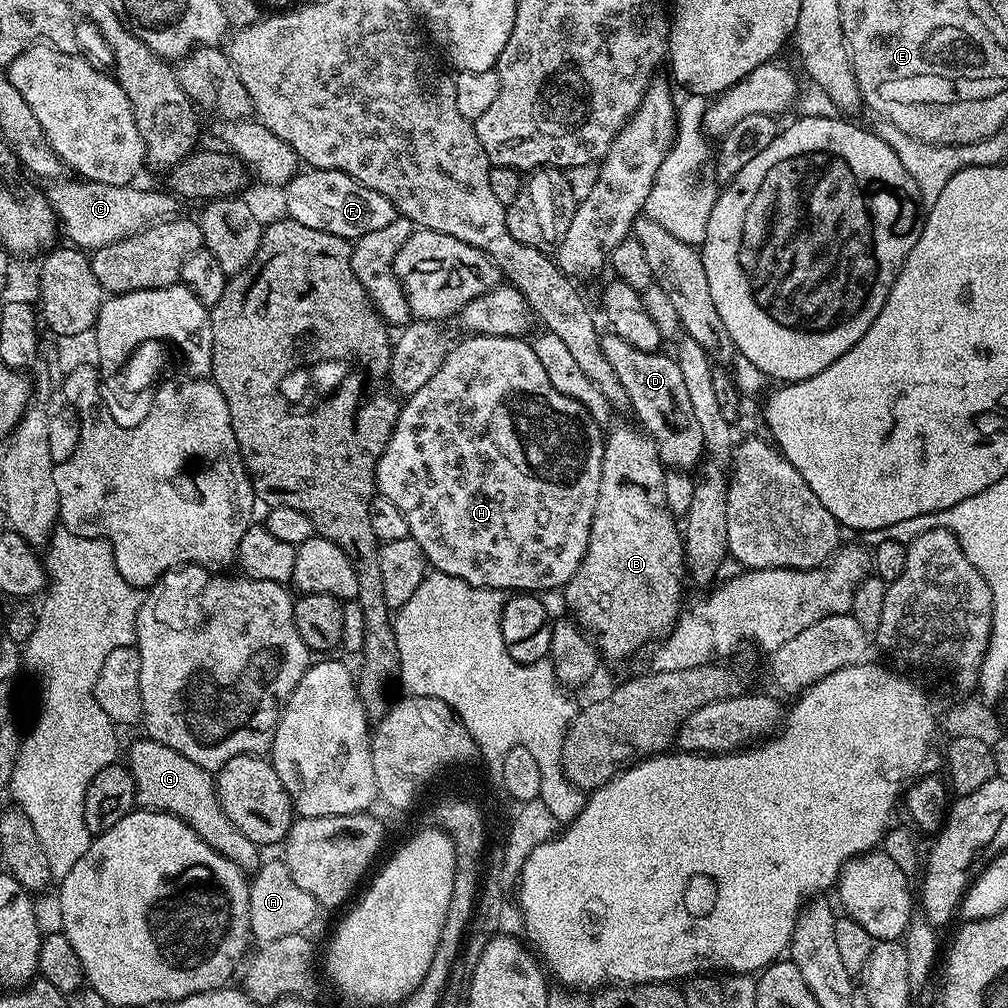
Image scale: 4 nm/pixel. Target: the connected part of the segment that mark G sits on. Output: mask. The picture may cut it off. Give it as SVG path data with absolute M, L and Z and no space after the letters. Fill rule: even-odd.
M151 738L143 739L136 740L129 746L128 760L126 759L126 767L130 769L134 778L137 805L144 810L169 812L171 816L177 816L182 822L186 822L186 826L190 826L194 830L194 834L198 834L198 838L202 838L202 842L206 842L206 846L210 846L214 850L218 850L218 854L230 858L230 862L243 868L245 873L255 873L262 863L261 849L254 842L250 842L250 838L246 838L246 834L242 834L242 830L238 830L238 826L234 826L234 822L230 822L230 818L226 818L226 810L222 810L220 799L216 793L216 781L213 773L209 769L190 762L190 758L182 758L182 754L178 754L178 750L170 750L170 746L162 746L162 742Z

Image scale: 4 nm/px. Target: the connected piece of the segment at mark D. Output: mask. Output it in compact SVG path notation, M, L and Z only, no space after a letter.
M611 334L601 335L600 345L606 362L610 362L610 370L618 374L618 382L626 390L631 411L636 411L640 419L639 427L656 443L660 459L672 470L695 469L706 456L704 439L675 359L671 355L663 356L660 350L638 350L638 346L630 346L630 342L622 342L622 338Z

